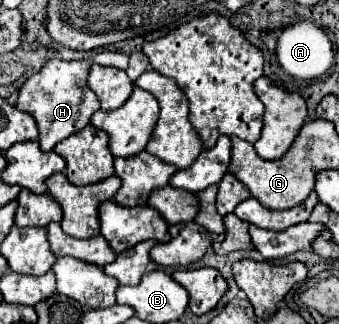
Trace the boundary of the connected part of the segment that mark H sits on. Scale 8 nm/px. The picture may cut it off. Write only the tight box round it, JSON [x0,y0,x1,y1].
[17,52,127,152]

